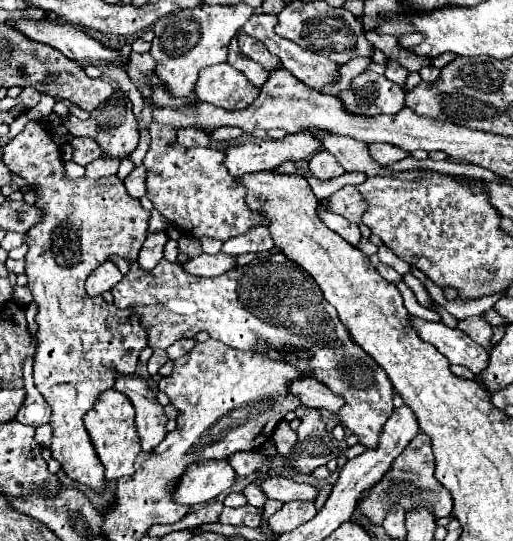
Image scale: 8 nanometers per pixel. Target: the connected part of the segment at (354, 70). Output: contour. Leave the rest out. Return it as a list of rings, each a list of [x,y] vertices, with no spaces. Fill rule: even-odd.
[[[355,58],[355,60],[349,60],[347,64],[343,64],[341,70],[339,70],[339,74],[343,76],[343,80],[339,80],[339,84],[335,84],[335,88],[327,88],[327,94],[333,94],[333,96],[335,96],[337,92],[349,88],[351,80],[353,80],[355,76],[359,76],[361,72],[365,72],[369,64],[371,64],[369,58]]]

